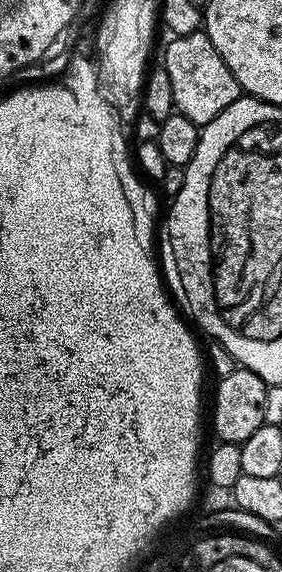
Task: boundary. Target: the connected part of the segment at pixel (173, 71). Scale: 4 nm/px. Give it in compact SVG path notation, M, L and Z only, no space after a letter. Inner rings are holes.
M205 31L189 32L187 36L174 36L166 48L164 69L171 79L174 107L199 126L212 122L232 102L236 102L240 89L232 70L220 58L216 46L206 37Z

